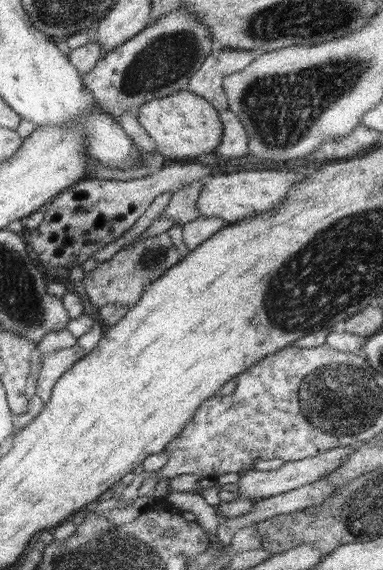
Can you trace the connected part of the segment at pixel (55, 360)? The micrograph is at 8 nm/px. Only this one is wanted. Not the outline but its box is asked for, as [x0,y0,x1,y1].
[35,344,86,403]

